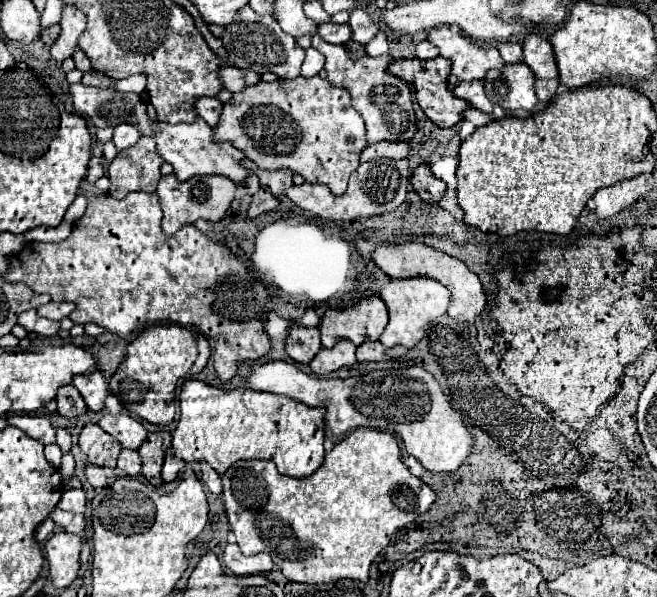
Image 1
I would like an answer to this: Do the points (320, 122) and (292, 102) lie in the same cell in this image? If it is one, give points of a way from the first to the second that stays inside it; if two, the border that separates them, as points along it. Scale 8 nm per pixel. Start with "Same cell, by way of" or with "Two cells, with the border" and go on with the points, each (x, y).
Same cell, by way of (306, 116)

